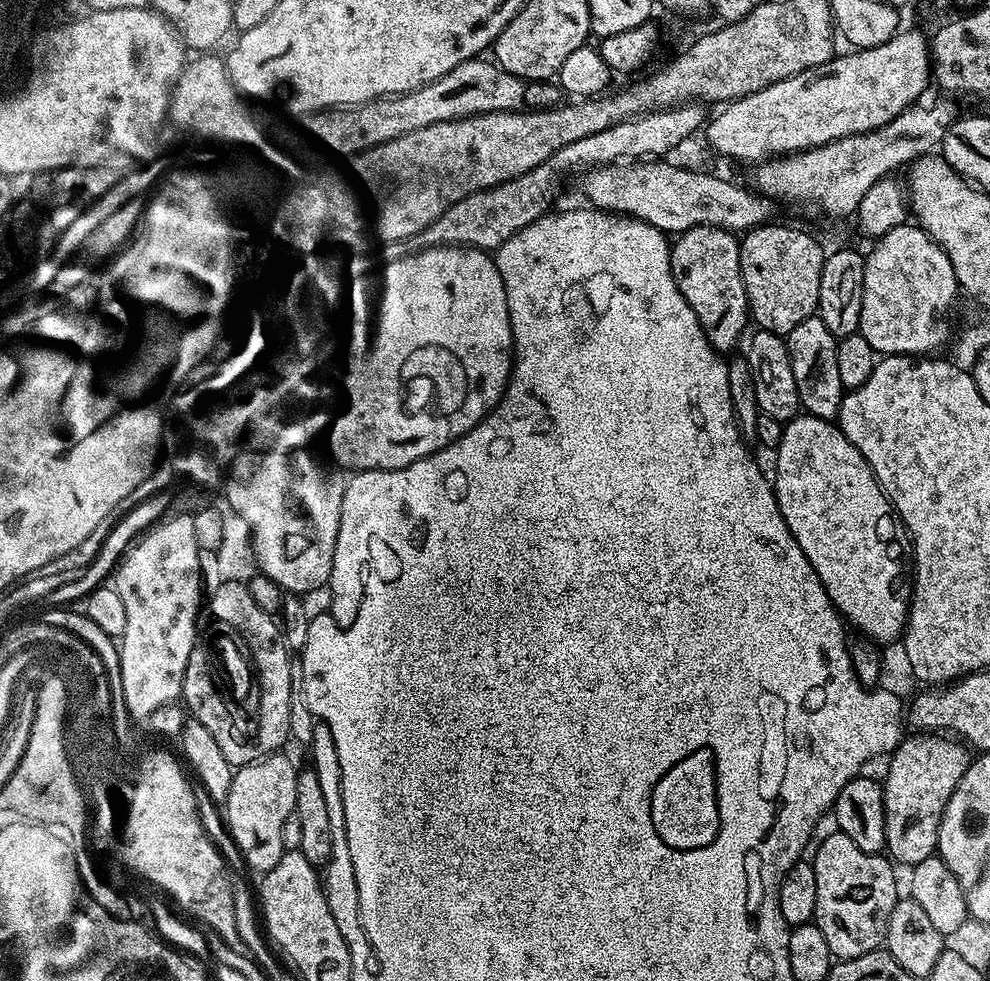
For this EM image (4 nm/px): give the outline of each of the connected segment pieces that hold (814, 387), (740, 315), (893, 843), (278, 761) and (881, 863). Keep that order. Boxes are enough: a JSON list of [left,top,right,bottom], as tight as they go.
[[786,314,846,421],[670,226,750,354],[882,734,970,866],[222,754,298,874],[811,830,898,960]]

